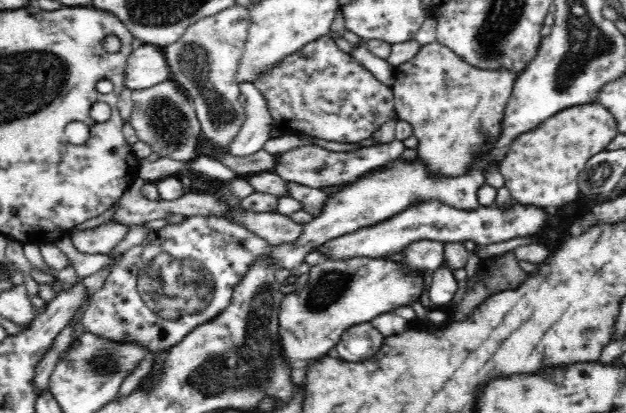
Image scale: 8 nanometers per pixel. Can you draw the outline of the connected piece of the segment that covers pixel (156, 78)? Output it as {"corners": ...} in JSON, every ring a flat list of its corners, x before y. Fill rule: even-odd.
{"corners":[[143,43,129,55,125,69,126,88,146,89,168,78,171,78,171,71,160,47]]}

